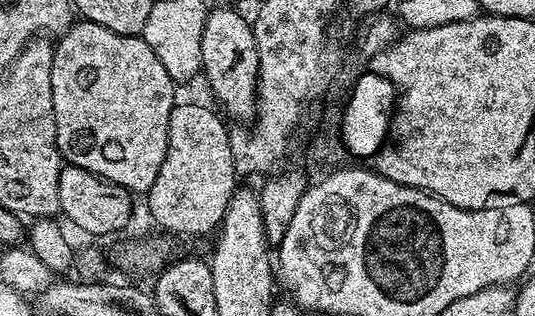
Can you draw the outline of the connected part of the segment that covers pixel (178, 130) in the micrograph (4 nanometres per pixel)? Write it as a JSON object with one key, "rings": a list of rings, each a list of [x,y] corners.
{"rings":[[[182,102],[174,106],[168,121],[168,149],[164,153],[164,165],[160,165],[160,173],[156,173],[156,181],[152,181],[152,189],[145,196],[151,217],[174,235],[217,232],[222,226],[228,201],[232,201],[236,190],[228,123],[211,107]]]}

